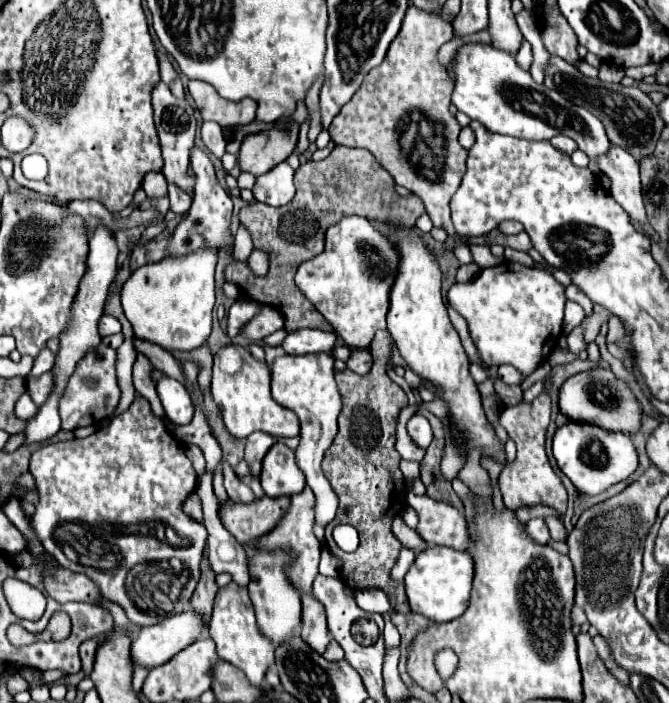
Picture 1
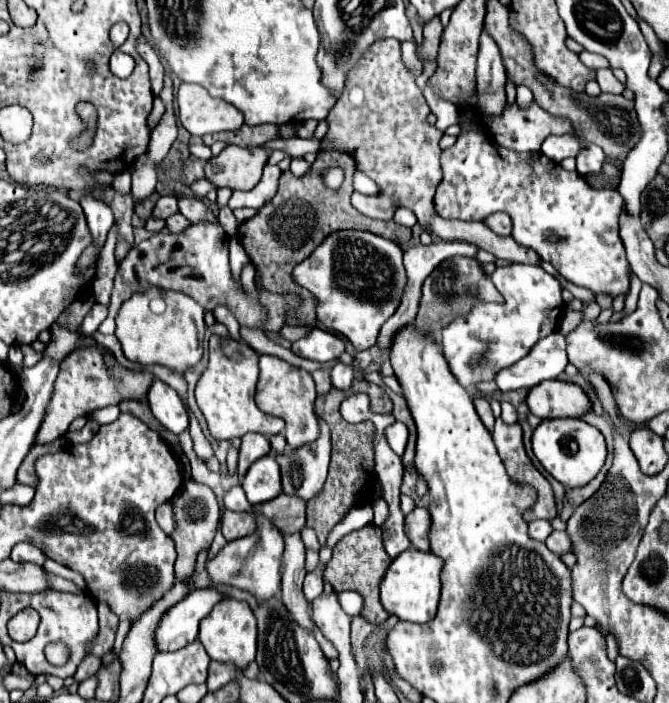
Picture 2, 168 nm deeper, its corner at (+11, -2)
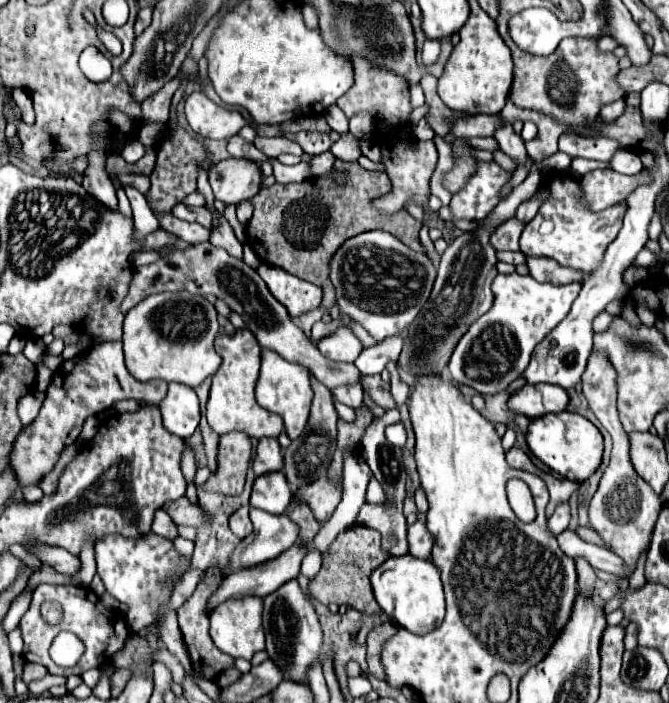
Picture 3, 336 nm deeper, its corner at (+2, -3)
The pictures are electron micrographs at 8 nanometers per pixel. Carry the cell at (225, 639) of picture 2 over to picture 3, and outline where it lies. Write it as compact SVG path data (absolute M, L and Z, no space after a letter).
M246 596L242 600L224 600L210 612L210 638L214 646L232 656L252 660L254 652L264 650L264 628L262 628L262 598Z

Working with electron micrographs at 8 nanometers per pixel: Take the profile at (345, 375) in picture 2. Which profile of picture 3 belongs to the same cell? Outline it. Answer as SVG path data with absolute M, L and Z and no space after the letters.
M360 384L334 388L334 390L332 390L332 394L334 394L334 398L336 398L338 402L342 402L342 404L346 404L346 406L354 408L354 410L362 406L362 396L364 396L364 392L362 392L362 386L360 386Z

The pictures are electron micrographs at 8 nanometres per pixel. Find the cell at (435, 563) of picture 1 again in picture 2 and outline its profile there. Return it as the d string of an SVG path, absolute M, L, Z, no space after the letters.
M415 547L403 551L395 557L381 581L381 603L383 607L399 617L401 621L427 623L437 615L437 605L441 597L441 559L433 553L421 553Z

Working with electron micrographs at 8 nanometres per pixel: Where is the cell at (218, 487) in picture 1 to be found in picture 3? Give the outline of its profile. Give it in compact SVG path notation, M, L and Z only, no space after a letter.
M182 496L182 500L176 500L176 502L170 502L170 504L164 504L162 510L168 512L168 516L176 522L176 524L188 524L188 526L202 526L206 520L204 520L204 514L200 510L200 506L194 506L188 502L188 498Z

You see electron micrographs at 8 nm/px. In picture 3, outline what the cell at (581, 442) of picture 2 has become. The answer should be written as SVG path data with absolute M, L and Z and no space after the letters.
M558 412L558 414L544 414L540 418L530 420L528 432L526 432L526 442L530 452L542 460L550 470L570 478L570 480L578 480L584 482L590 474L594 474L594 470L600 466L602 462L602 434L600 430L586 420L580 414L574 412Z

